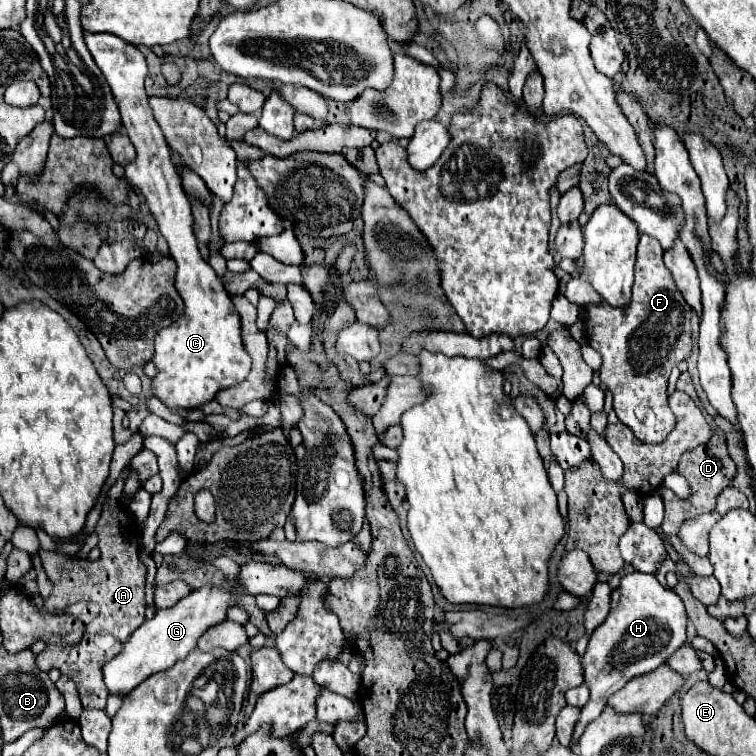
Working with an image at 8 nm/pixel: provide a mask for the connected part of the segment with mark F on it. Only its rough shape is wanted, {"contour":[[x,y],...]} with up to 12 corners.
{"contour":[[639,239],[631,303],[585,307],[619,421],[643,443],[675,427],[671,369],[693,309]]}

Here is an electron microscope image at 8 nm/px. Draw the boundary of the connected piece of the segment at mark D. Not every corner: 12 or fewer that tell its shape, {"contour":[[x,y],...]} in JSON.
{"contour":[[723,435],[687,451],[677,473],[691,495],[660,495],[663,531],[675,535],[685,519],[715,509],[735,477]]}

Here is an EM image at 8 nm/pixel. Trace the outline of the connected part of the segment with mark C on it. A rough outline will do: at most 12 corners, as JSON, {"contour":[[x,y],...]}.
{"contour":[[85,33],[137,149],[141,191],[185,301],[155,337],[153,393],[193,409],[251,371],[239,313],[199,253],[147,103],[143,53]]}

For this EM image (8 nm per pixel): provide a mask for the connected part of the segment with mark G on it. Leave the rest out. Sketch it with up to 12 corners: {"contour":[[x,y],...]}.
{"contour":[[201,587],[157,609],[103,667],[111,695],[169,669],[225,619],[233,595]]}

